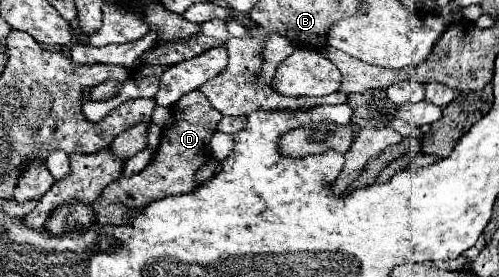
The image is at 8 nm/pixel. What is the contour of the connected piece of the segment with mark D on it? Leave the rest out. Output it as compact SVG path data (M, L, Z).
M190 91L180 101L176 101L170 111L176 117L176 123L168 127L162 133L162 143L158 147L158 155L154 161L146 167L146 171L140 171L132 177L120 177L112 181L100 197L94 201L96 205L96 219L100 223L126 223L132 213L140 213L140 209L150 203L150 199L164 199L168 195L178 193L190 193L196 189L194 173L212 159L210 151L210 137L214 135L216 123L222 119L222 115L210 105L204 93Z

